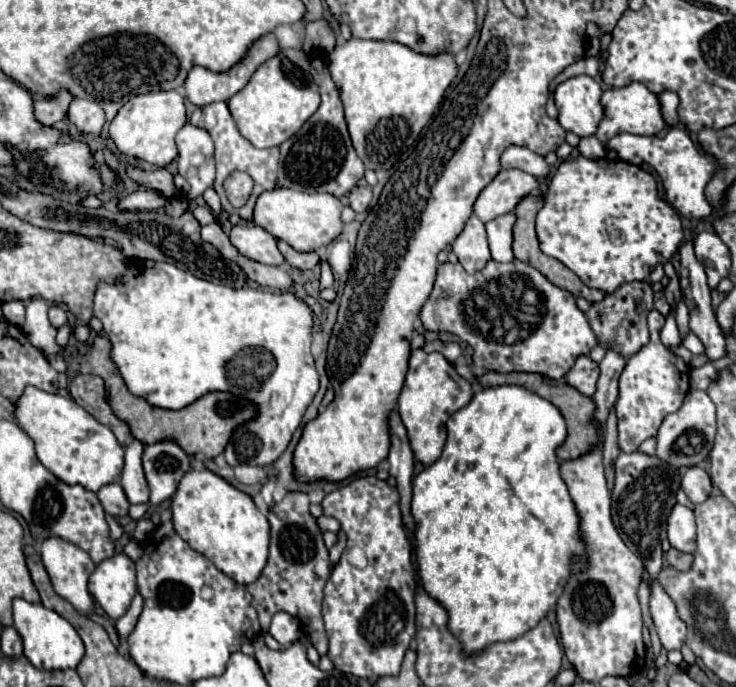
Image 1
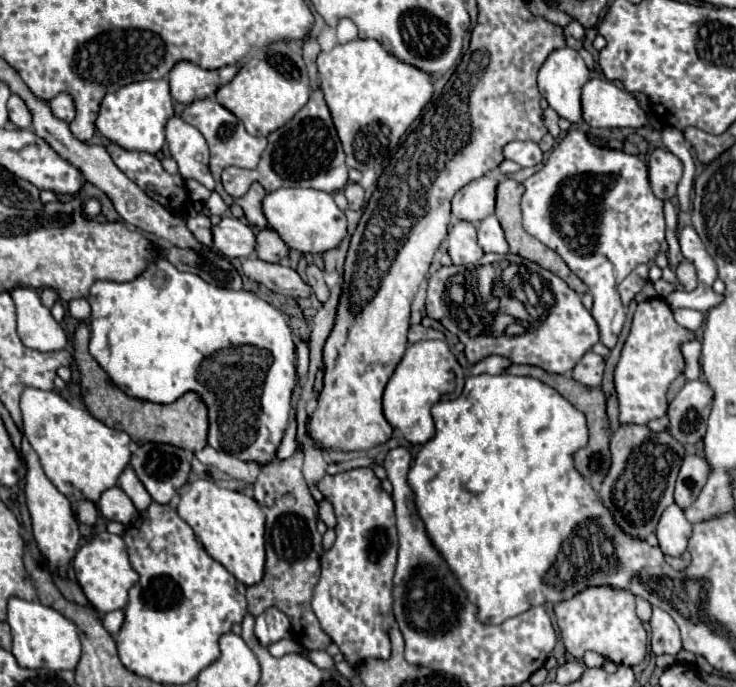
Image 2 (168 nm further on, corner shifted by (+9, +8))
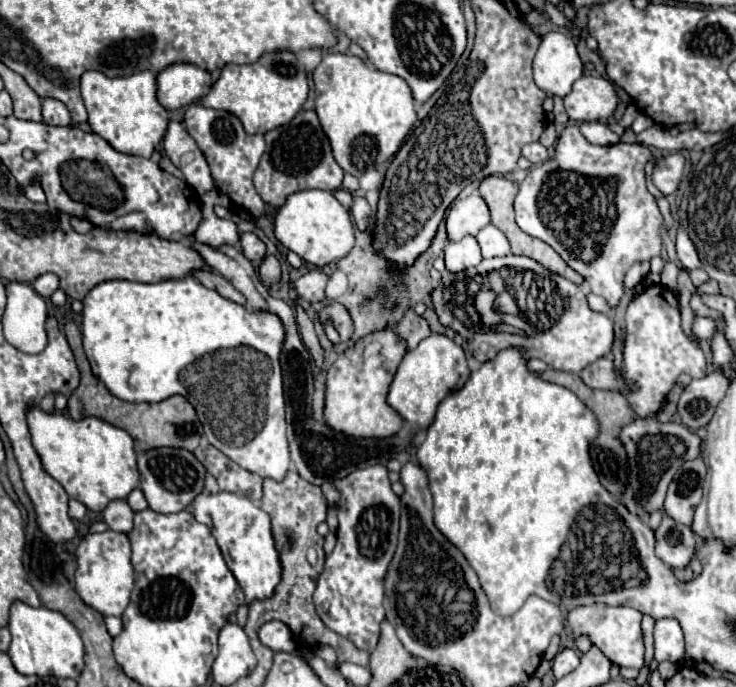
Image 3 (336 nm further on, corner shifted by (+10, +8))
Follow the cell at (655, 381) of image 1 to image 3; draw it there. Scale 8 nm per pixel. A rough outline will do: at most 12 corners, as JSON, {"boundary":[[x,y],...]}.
{"boundary":[[661,284],[631,300],[625,396],[659,412],[679,374],[707,360],[681,330],[677,296]]}

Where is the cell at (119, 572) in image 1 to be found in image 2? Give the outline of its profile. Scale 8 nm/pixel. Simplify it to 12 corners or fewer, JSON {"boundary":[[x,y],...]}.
{"boundary":[[100,532],[72,564],[102,612],[126,606],[138,572],[120,536]]}

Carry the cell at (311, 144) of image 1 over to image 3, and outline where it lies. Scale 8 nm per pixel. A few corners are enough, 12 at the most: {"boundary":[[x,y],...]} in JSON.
{"boundary":[[315,110],[267,132],[253,182],[267,204],[341,188]]}

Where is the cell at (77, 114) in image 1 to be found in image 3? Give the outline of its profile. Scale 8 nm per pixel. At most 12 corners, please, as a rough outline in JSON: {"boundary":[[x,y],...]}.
{"boundary":[[53,98],[41,100],[43,122],[69,126],[67,106]]}

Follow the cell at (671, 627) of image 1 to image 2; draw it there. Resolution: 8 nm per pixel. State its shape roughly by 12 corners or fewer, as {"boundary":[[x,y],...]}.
{"boundary":[[654,606],[652,652],[682,650],[680,630],[668,612]]}

